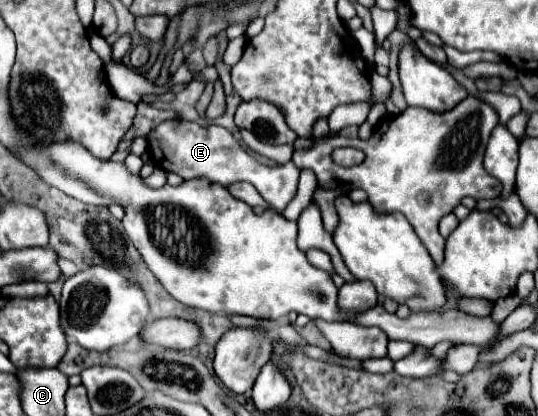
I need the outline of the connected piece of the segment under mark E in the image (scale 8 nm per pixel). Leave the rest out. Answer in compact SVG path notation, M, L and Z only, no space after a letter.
M164 121L156 129L152 129L146 137L150 143L150 155L154 165L164 171L176 173L182 179L202 177L208 179L210 183L220 183L224 187L236 181L248 181L256 187L256 191L264 197L264 201L278 213L284 211L284 207L296 193L300 171L292 163L286 163L282 167L262 165L252 155L248 155L232 137L232 133L224 127L218 125L202 127L190 121Z

